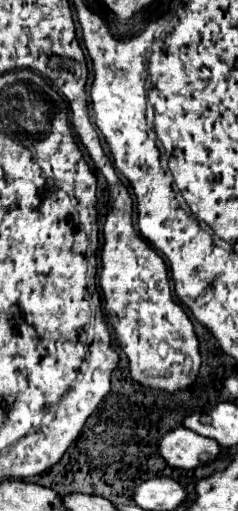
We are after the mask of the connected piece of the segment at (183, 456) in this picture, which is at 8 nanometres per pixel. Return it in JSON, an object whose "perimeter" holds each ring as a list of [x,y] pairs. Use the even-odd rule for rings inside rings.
{"perimeter":[[[180,426],[160,438],[160,456],[172,468],[198,468],[210,464],[220,454],[220,446],[212,438],[198,436],[196,432]]]}

